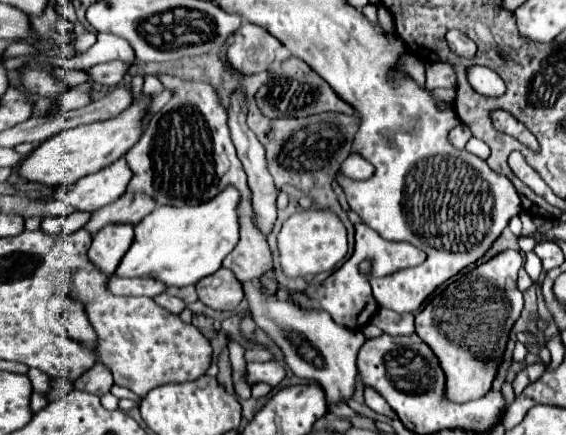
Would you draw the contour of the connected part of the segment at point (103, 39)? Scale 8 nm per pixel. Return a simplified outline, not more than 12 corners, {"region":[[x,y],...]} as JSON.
{"region":[[98,33],[96,43],[70,59],[90,69],[110,59],[136,59],[126,39]]}

